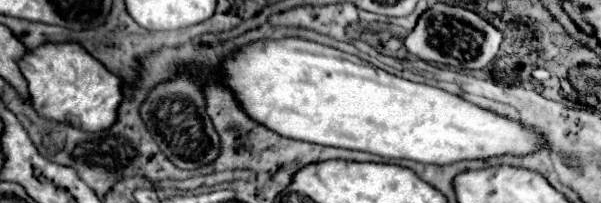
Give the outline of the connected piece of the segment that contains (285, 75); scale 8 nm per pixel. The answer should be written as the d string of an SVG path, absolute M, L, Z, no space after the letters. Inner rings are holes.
M302 39L252 43L240 49L232 59L224 63L224 83L236 93L242 109L252 119L264 123L268 129L274 129L284 137L318 145L368 151L386 159L410 159L428 165L450 165L458 161L504 155L522 157L552 149L546 135L532 125L482 109L438 87L400 79L386 73L384 69L374 67L368 61L342 53L338 49Z

